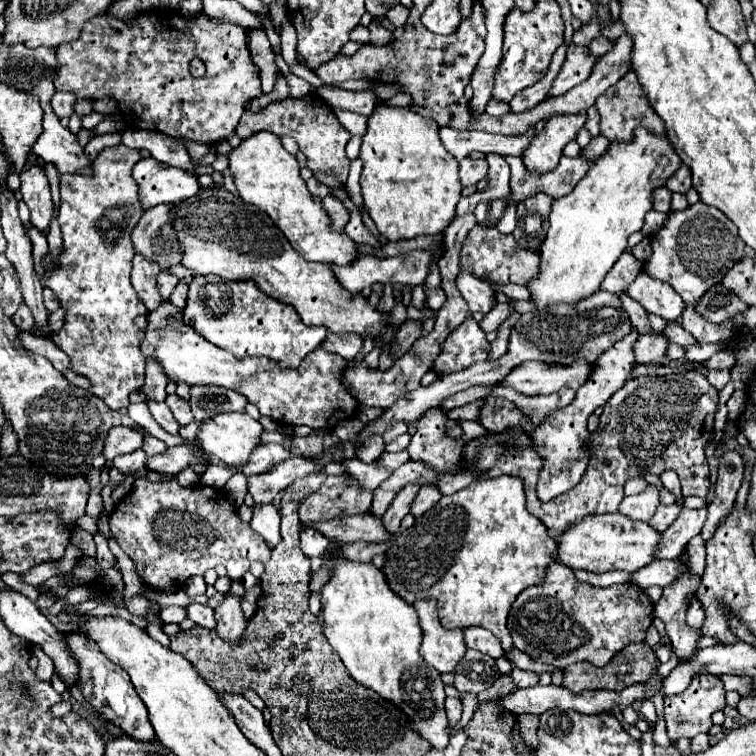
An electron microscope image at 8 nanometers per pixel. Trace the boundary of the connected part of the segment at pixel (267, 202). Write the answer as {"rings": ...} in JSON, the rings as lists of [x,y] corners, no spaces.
{"rings":[[[259,132],[241,142],[241,146],[229,154],[229,170],[235,178],[239,196],[247,204],[267,212],[305,260],[349,266],[361,256],[361,246],[357,242],[353,242],[345,232],[331,230],[331,218],[327,216],[321,198],[307,190],[305,180],[299,176],[299,162],[281,146],[279,136]]]}

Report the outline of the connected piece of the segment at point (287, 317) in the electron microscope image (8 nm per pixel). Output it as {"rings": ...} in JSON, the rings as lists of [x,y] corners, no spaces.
{"rings":[[[217,276],[193,278],[189,284],[187,306],[183,310],[185,322],[197,330],[207,342],[243,356],[265,356],[279,366],[299,366],[299,362],[319,348],[327,336],[323,326],[305,326],[293,306],[285,306],[279,300],[265,296],[253,282],[229,282]]]}

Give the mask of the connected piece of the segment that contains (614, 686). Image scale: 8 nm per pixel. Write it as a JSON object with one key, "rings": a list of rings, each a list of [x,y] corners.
{"rings":[[[641,642],[641,644],[633,644],[633,646],[627,646],[625,650],[621,650],[613,662],[609,662],[609,666],[603,666],[603,668],[597,668],[589,662],[577,662],[569,668],[565,668],[565,678],[563,678],[563,688],[571,690],[571,692],[577,692],[581,694],[583,690],[623,690],[631,684],[637,684],[637,682],[645,682],[653,672],[655,672],[655,654],[651,652],[651,648]]]}

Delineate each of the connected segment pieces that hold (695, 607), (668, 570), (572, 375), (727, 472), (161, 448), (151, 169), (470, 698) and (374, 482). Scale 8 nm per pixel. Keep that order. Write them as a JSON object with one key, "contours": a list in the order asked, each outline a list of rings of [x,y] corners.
{"contours":[[[[691,594],[689,608],[687,608],[687,624],[693,628],[699,628],[699,626],[703,626],[703,622],[705,622],[705,612],[701,610],[701,604],[697,602],[695,594]]],[[[681,558],[653,560],[649,566],[645,566],[633,574],[633,582],[641,588],[649,588],[649,586],[665,588],[665,586],[673,584],[683,572],[685,572],[685,562],[681,562]]],[[[525,362],[517,366],[501,386],[511,386],[527,396],[537,394],[551,394],[561,390],[563,386],[577,390],[583,386],[591,374],[593,362],[573,362],[571,366],[561,364],[547,364],[547,362]]],[[[725,452],[719,458],[719,476],[717,476],[717,484],[715,484],[715,498],[709,504],[707,512],[707,522],[703,526],[701,536],[705,540],[709,540],[713,536],[713,532],[717,530],[717,524],[721,518],[725,518],[735,502],[737,490],[741,486],[743,480],[743,462],[741,462],[741,454],[739,452]]],[[[147,434],[145,436],[145,448],[143,450],[147,452],[147,456],[157,456],[157,454],[163,454],[167,450],[167,446],[159,438],[153,438],[153,436]]],[[[153,158],[141,160],[133,166],[133,178],[139,186],[143,210],[163,202],[181,202],[199,192],[199,182],[185,170],[165,166]]],[[[467,692],[467,694],[461,694],[461,702],[463,702],[463,716],[461,716],[461,720],[457,722],[451,735],[456,734],[460,728],[463,728],[463,726],[471,720],[471,716],[473,716],[477,704],[479,704],[477,694],[469,694],[469,692]]],[[[349,458],[349,460],[343,460],[341,464],[345,466],[347,474],[355,476],[355,480],[365,490],[375,490],[392,473],[386,468],[379,467],[377,461],[371,462],[371,464],[365,464],[365,462],[357,460],[357,458]]]]}

